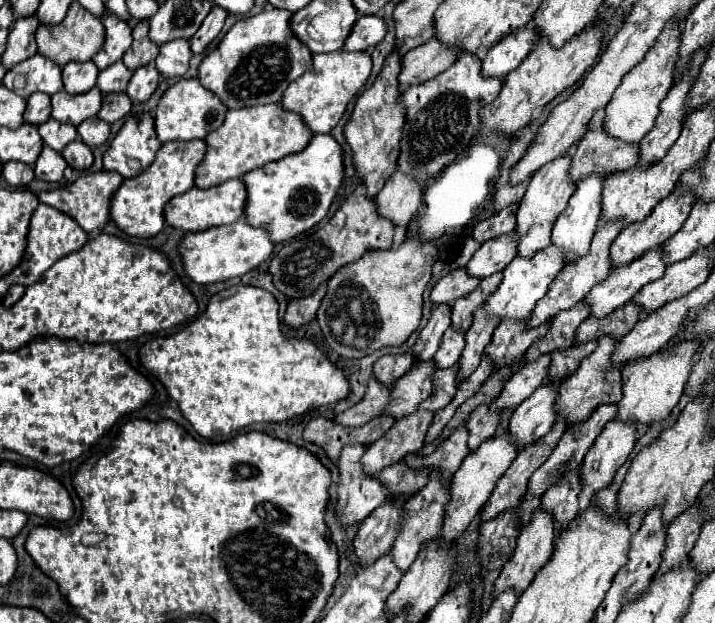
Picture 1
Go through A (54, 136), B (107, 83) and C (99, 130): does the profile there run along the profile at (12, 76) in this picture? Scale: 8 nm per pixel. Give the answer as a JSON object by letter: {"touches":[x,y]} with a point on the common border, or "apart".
{"A":"apart","B":"apart","C":"apart"}

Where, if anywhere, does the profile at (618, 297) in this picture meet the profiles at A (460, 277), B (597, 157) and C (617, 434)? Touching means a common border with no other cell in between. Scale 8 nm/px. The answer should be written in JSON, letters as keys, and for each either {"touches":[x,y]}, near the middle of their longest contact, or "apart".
{"A":"apart","B":"apart","C":"apart"}

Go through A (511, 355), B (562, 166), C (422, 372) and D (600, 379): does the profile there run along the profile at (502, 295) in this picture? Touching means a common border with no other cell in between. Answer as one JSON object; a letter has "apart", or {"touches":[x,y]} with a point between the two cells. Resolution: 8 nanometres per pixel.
{"A":{"touches":[513,319]},"B":{"touches":[534,254]},"C":"apart","D":"apart"}

